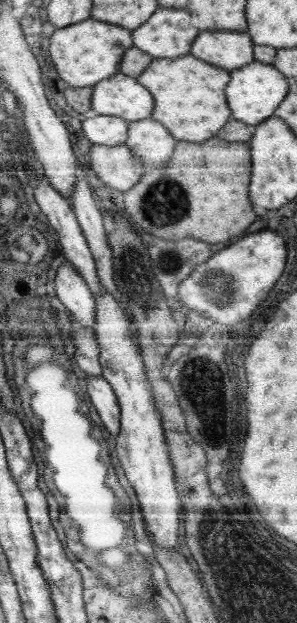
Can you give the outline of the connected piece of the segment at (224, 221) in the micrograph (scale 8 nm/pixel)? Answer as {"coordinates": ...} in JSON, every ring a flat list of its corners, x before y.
{"coordinates":[[216,135,207,143,180,141,170,163,163,169,149,169,141,183,125,195,126,209,140,231,173,241,197,237,221,243,255,221,247,191,252,178,249,141,231,143]]}

